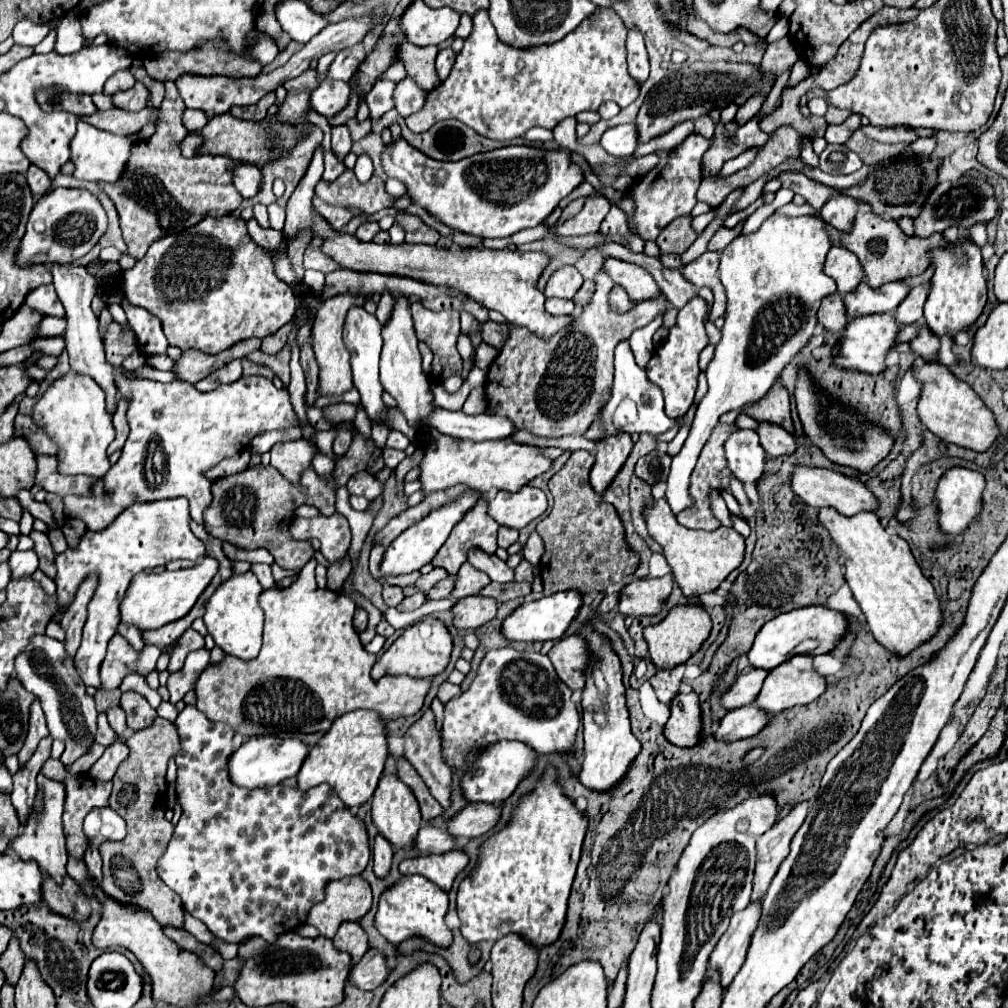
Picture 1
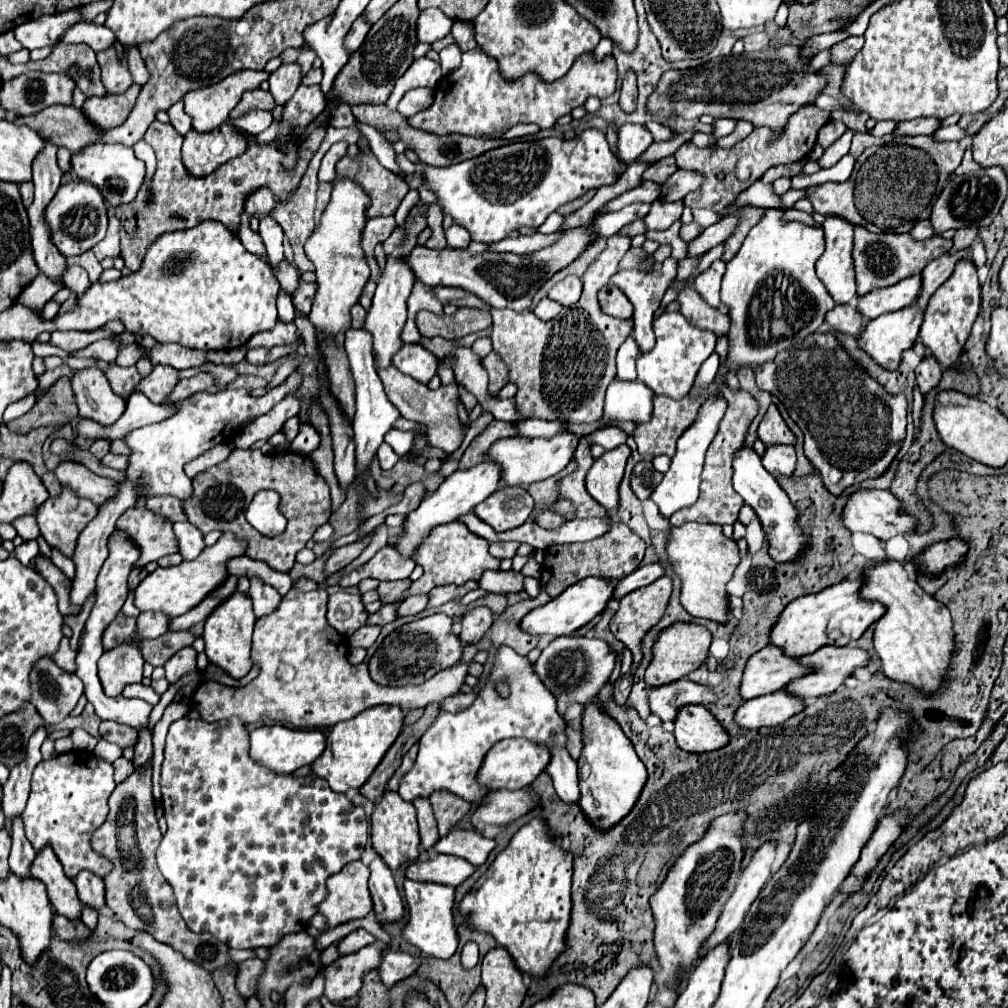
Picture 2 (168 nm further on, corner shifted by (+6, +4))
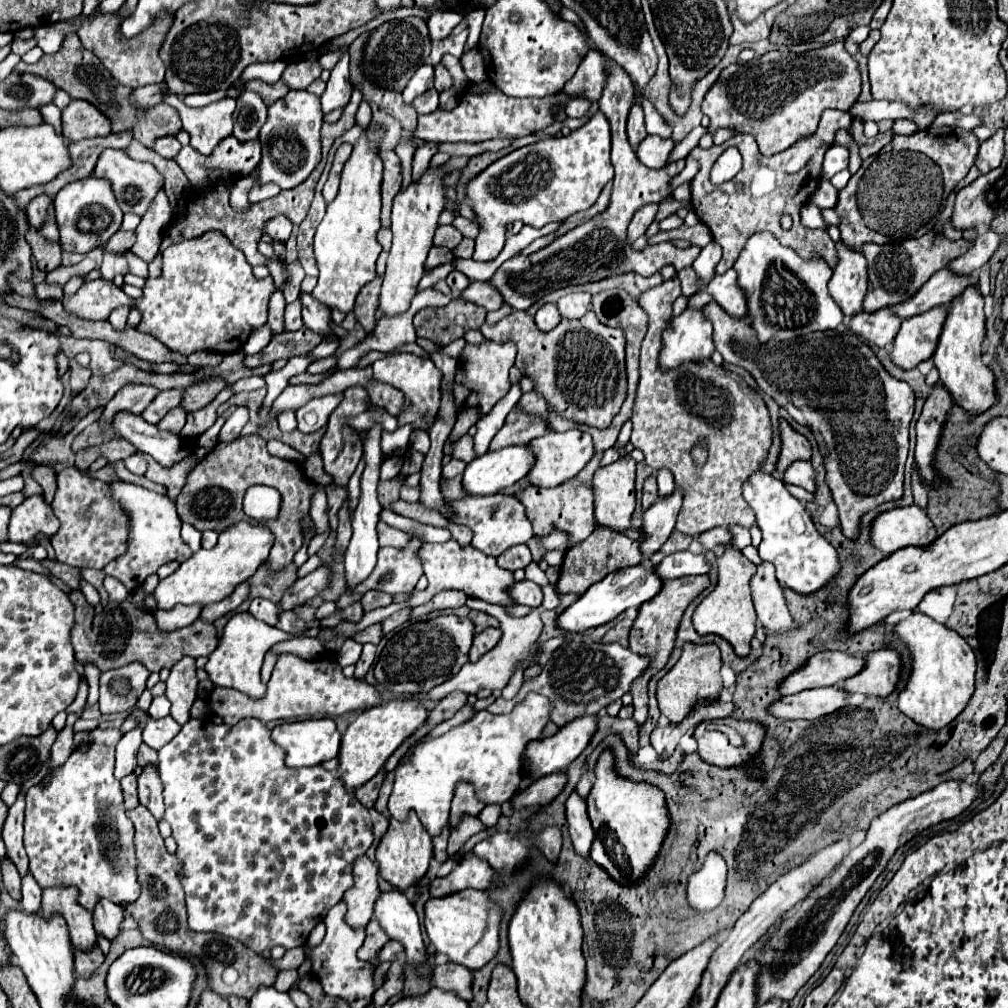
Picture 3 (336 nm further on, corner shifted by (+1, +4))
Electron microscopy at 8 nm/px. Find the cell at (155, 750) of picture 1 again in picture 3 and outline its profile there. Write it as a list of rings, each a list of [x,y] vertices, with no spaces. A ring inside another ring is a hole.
[[[137,805],[135,809],[127,811],[127,817],[135,825],[135,857],[139,861],[137,865],[137,877],[141,885],[141,895],[131,905],[125,905],[125,911],[137,921],[141,935],[155,943],[163,945],[169,951],[175,951],[179,955],[195,955],[205,967],[209,987],[223,995],[239,995],[239,997],[251,997],[261,985],[273,985],[277,969],[271,965],[269,959],[257,955],[255,951],[247,949],[235,939],[223,937],[223,935],[203,935],[195,933],[187,927],[187,911],[185,911],[185,893],[177,879],[177,859],[167,853],[163,845],[163,837],[157,829],[155,817],[143,809],[143,805]]]

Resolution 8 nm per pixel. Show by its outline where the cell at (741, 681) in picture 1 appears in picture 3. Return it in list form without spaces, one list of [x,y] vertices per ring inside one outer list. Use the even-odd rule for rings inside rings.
[[[819,651],[811,655],[799,669],[789,673],[779,685],[781,695],[793,695],[803,689],[837,685],[843,679],[859,673],[863,669],[863,659],[841,651]]]

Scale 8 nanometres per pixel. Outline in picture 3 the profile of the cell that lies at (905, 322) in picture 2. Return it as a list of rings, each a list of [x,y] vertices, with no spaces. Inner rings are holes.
[[[935,307],[927,313],[903,319],[893,339],[891,361],[895,361],[895,365],[899,365],[901,369],[909,371],[921,361],[929,359],[937,347],[945,315],[945,307]]]

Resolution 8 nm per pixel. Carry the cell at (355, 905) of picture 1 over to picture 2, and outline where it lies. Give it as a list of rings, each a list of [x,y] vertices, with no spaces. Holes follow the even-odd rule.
[[[352,861],[328,879],[328,895],[318,911],[330,921],[330,929],[370,913],[372,897],[368,893],[368,877],[370,869],[362,861]]]

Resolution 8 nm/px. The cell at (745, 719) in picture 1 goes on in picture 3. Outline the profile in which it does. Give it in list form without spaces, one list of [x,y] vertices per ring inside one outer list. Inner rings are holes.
[[[819,687],[805,689],[803,693],[781,697],[781,701],[773,701],[769,705],[769,715],[781,721],[789,719],[815,719],[821,715],[829,715],[835,709],[845,705],[845,691],[839,687]]]

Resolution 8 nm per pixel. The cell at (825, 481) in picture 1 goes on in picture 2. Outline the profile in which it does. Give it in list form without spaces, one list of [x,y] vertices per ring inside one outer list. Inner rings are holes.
[[[878,489],[854,493],[848,499],[842,517],[844,517],[844,525],[852,533],[856,533],[856,531],[870,533],[870,535],[878,537],[880,541],[888,541],[890,537],[904,535],[908,531],[916,531],[916,527],[918,527],[918,521],[914,521],[914,517],[902,509],[902,503],[894,497],[892,491],[878,491]]]

